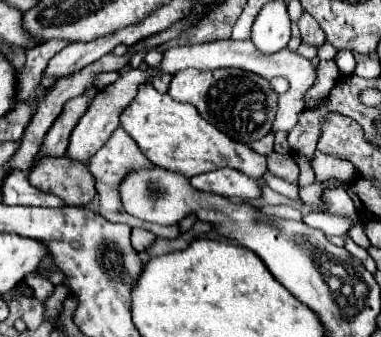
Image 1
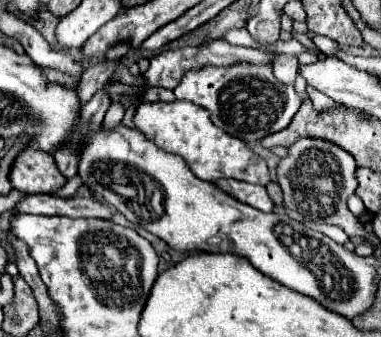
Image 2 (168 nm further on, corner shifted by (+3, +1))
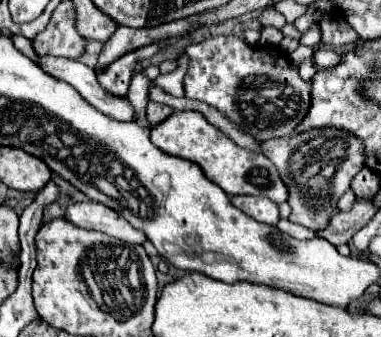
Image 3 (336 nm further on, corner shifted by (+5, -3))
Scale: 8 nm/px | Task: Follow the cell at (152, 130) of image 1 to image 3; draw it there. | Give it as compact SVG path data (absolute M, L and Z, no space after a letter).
M173 112L165 122L151 128L151 142L165 154L187 158L199 164L205 176L221 186L229 196L263 196L275 204L283 204L289 198L285 182L265 154L237 146L231 138L211 126L199 112Z

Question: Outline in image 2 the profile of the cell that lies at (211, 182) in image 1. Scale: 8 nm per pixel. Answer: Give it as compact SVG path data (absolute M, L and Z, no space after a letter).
M221 178L221 180L215 182L215 186L225 190L233 198L237 198L239 202L245 202L245 204L261 210L261 212L271 212L273 210L273 202L271 202L265 186L247 184L247 182L231 180L231 178Z

